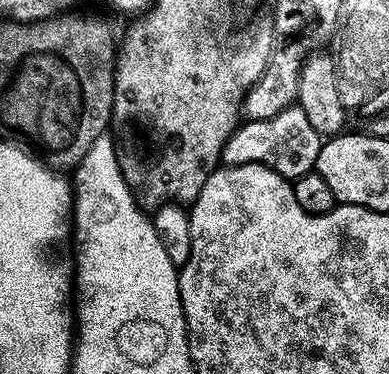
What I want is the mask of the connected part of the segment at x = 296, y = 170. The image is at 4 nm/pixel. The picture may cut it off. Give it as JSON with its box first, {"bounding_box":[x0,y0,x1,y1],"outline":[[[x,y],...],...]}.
{"bounding_box":[222,105,322,181],"outline":[[[293,105],[269,119],[241,122],[224,143],[222,159],[230,167],[237,167],[239,163],[261,163],[277,171],[282,178],[295,181],[315,168],[321,142],[322,136],[310,125],[306,113],[302,113],[299,105]]]}

